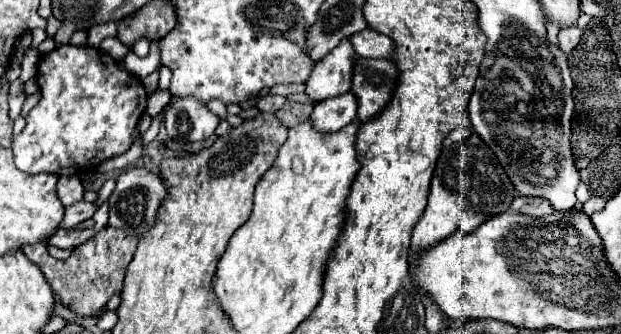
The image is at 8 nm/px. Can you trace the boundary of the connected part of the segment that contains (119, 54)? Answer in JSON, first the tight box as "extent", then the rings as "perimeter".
{"extent":[100,38,130,58],"perimeter":[[[106,38],[106,40],[100,44],[100,50],[106,52],[106,54],[110,54],[112,58],[124,58],[124,56],[130,52],[130,48],[120,46],[118,38]]]}

